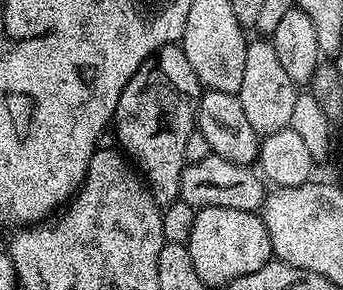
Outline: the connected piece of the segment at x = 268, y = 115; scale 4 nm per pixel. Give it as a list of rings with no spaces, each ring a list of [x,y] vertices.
[[[252,39],[245,50],[245,74],[237,95],[241,107],[249,117],[249,126],[253,126],[253,130],[264,138],[277,131],[290,129],[293,106],[301,92],[293,78],[285,74],[285,69],[277,58],[277,50],[271,45],[270,39],[255,39],[259,40]]]

